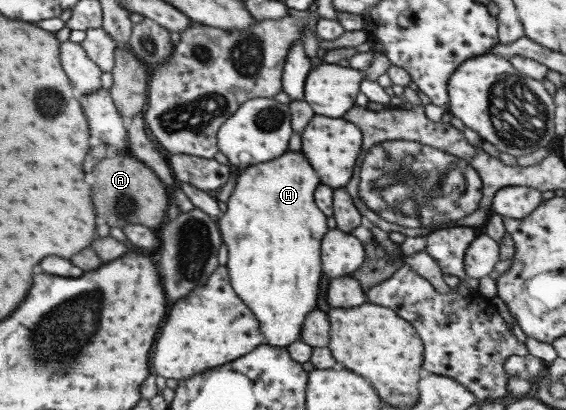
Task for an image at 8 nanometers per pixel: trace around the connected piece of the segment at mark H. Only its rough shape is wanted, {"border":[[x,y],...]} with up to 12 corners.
{"border":[[301,152],[239,171],[231,286],[273,346],[317,310],[327,217]]}

